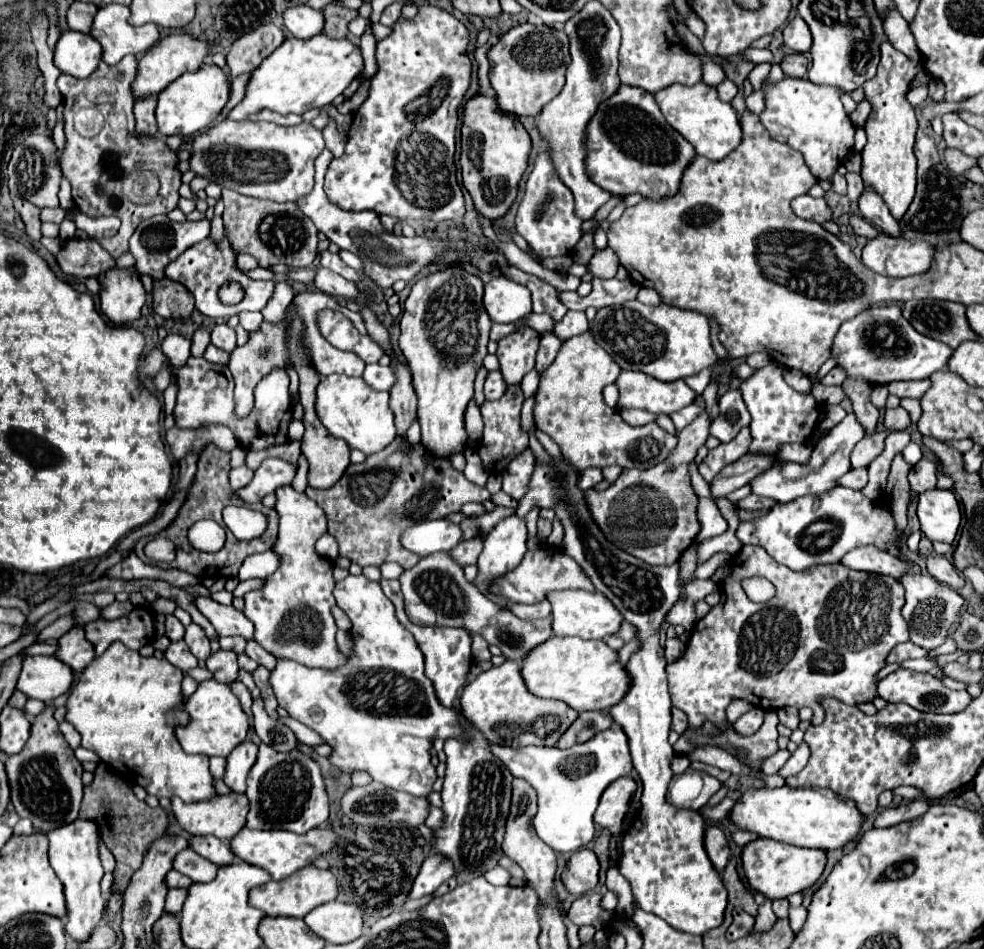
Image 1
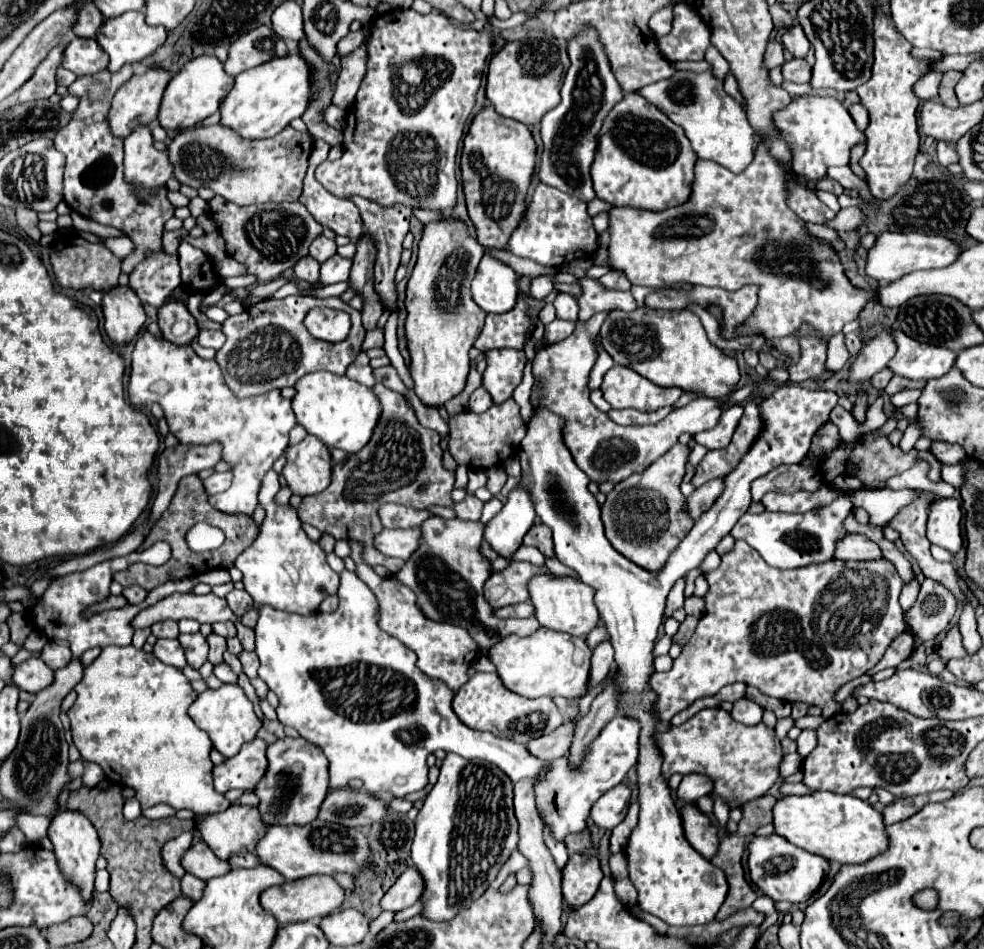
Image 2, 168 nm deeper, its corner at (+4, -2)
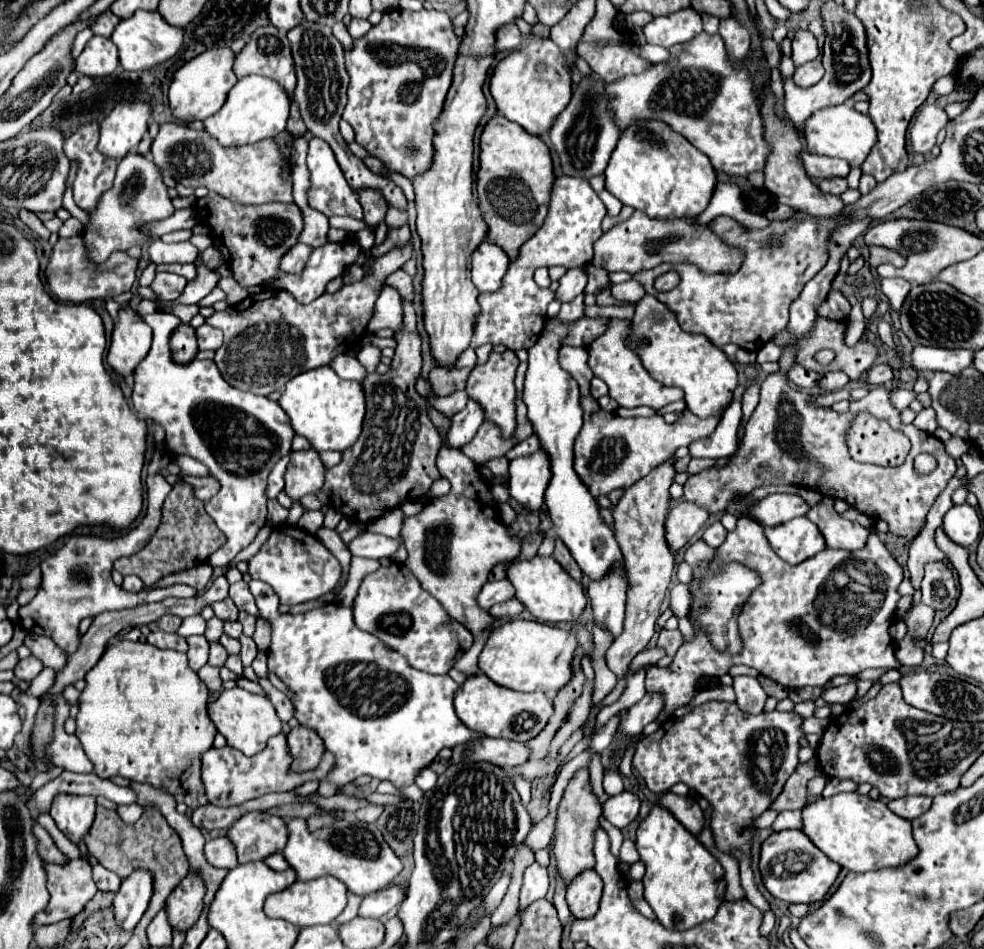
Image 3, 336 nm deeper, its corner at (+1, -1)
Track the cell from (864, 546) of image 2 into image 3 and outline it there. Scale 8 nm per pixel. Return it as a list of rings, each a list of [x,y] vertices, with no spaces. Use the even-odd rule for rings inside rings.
[[[824,498],[820,504],[810,508],[806,518],[818,526],[826,540],[826,546],[834,550],[856,550],[864,546],[870,534],[868,528],[838,516],[832,498]]]

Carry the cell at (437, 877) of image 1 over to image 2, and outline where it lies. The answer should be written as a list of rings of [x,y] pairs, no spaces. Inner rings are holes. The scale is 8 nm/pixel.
[[[409,867],[395,881],[395,885],[385,893],[385,897],[381,899],[381,907],[385,911],[395,911],[395,913],[401,909],[407,909],[421,899],[423,889],[425,889],[425,883],[421,879],[421,873],[415,867]]]

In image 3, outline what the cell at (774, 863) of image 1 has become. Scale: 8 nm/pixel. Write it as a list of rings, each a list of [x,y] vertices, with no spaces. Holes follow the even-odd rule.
[[[784,830],[776,832],[764,840],[760,852],[760,872],[766,890],[780,900],[786,902],[802,902],[814,904],[824,900],[824,896],[834,886],[842,866],[832,862],[824,852],[820,852],[812,840],[802,830]]]

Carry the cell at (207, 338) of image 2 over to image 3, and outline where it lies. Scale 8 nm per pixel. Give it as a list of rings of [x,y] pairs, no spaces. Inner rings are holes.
[[[202,324],[200,328],[196,328],[196,340],[198,340],[198,348],[200,350],[218,350],[220,342],[222,342],[222,334],[220,330]]]

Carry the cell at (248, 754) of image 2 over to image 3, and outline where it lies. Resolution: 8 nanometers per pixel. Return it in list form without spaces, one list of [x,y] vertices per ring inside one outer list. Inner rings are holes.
[[[278,734],[268,740],[268,746],[258,752],[256,756],[244,756],[240,750],[232,746],[224,748],[210,748],[202,754],[202,782],[206,788],[206,798],[214,806],[236,806],[248,800],[260,798],[268,792],[290,792],[302,786],[308,780],[322,780],[334,768],[334,756],[326,750],[320,764],[308,772],[294,772],[290,770],[292,754],[288,750],[288,742],[284,734]]]

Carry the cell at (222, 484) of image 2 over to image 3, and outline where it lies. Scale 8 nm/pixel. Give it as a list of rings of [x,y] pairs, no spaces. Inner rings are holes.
[[[186,476],[184,480],[194,488],[194,498],[200,498],[202,502],[212,498],[220,490],[220,484],[214,478],[210,478],[210,476],[204,476],[204,478],[200,478],[200,476]]]

